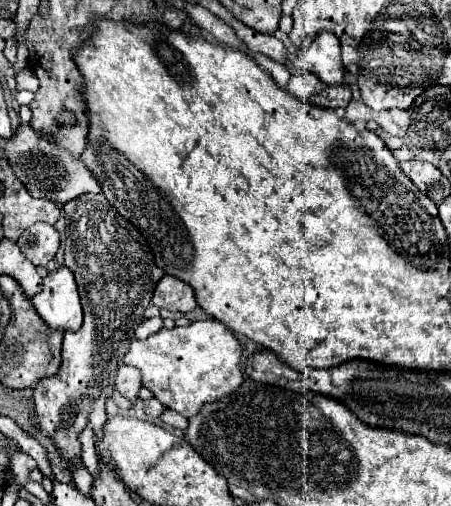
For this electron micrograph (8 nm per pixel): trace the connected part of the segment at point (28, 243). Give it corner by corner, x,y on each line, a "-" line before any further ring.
34,223
20,235
18,245
24,257
30,259
34,265
46,265
58,251
60,235
52,225

